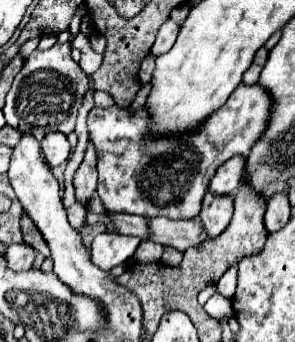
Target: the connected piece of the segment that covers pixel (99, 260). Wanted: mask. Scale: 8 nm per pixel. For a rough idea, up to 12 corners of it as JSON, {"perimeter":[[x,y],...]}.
{"perimeter":[[117,232],[97,234],[91,262],[111,270],[127,262],[139,238]]}

